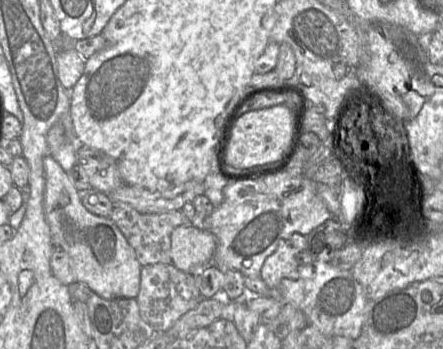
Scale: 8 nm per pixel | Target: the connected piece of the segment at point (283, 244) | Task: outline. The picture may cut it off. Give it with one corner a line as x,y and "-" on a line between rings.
281,239
276,250
265,259
260,278
271,290
274,290
283,278
292,280
299,278
296,254
288,240

